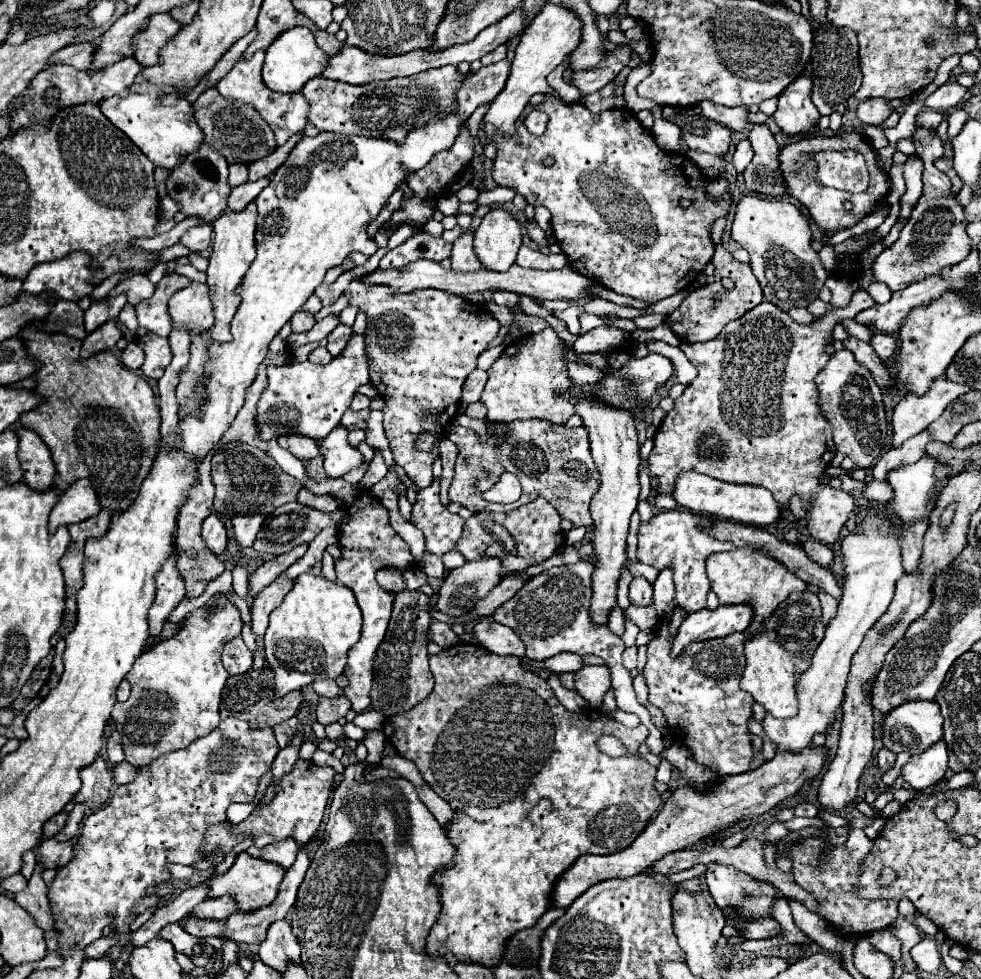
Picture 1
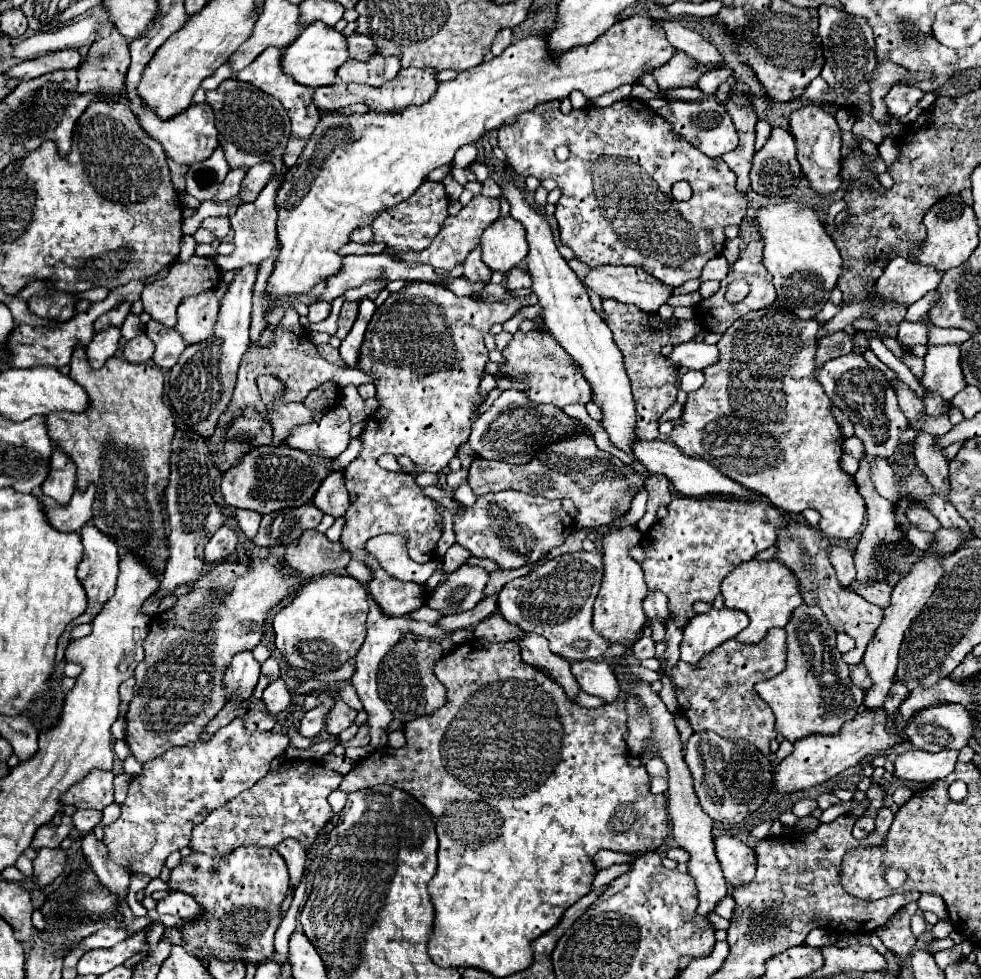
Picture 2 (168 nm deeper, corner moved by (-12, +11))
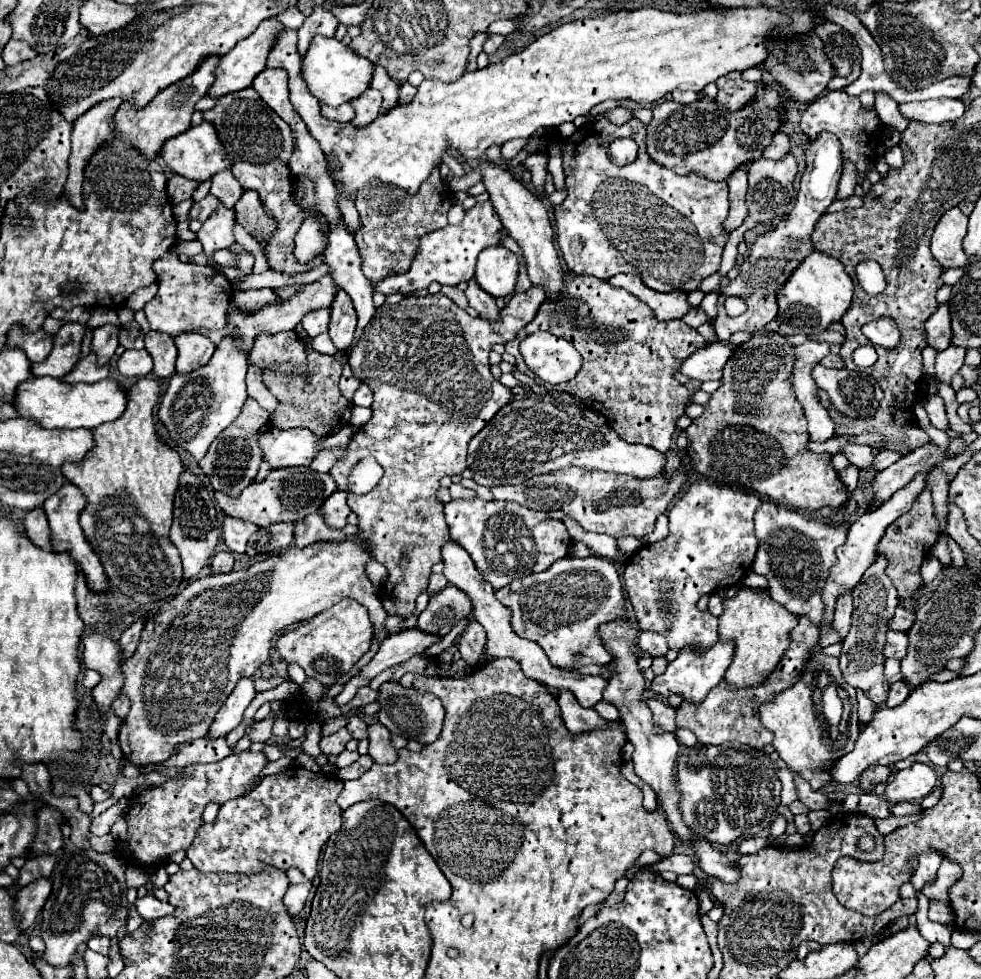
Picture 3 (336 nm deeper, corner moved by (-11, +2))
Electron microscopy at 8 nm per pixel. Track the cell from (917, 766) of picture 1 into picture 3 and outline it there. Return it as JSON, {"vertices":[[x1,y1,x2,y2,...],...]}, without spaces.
{"vertices":[[912,763,910,769,902,769,886,785,886,797,890,803,918,801,936,787,936,771,926,763]]}

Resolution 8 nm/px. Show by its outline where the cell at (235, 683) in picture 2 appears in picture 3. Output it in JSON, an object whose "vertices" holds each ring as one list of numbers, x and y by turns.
{"vertices":[[252,677,240,679,238,685,234,687,234,691,230,693,230,697,224,701,220,711,216,713,216,719,212,723,212,729,208,731,208,737,214,739,220,735,228,735,234,727,238,727,244,719,246,707,254,699,254,695,256,695,254,679]]}

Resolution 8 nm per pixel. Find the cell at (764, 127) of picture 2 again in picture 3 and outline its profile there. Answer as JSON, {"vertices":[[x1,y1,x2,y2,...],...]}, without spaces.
{"vertices":[[778,131,778,133,774,133,770,145,764,149,762,155,764,155,766,159,778,159,778,157,784,157,784,155,788,153,788,149,790,149,790,139,788,139,788,135,784,135,782,131]]}

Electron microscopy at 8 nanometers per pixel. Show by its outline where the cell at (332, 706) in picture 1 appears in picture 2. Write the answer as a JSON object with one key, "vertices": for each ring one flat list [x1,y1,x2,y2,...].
{"vertices":[[337,700,335,706,331,708,329,716,327,716,327,722,325,722,325,730,333,736,341,734,345,728,349,728,349,724,353,724,357,712,351,710,343,700]]}

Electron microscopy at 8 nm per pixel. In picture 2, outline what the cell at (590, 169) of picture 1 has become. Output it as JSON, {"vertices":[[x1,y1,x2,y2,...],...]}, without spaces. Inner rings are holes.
{"vertices":[[627,98,627,100,621,100,621,102,615,102,607,108,597,108,597,106,585,106,583,110,571,110,571,114,563,114,559,110,557,104,545,104,541,106,539,110,533,110,533,112,525,112,517,118,517,124,511,124,511,126,505,126,499,130,499,148,507,154,507,160,509,160,509,166,521,174,521,176,535,176,539,180,543,178,553,178,559,186,559,190,563,192,559,202,557,202,557,210,555,210,555,218,559,222,559,232,561,232,561,242,565,246,569,246,573,252,575,252,575,258,581,260,585,266,589,268,597,268,601,264,613,264,613,266,637,266,641,270,645,270,647,274,655,276,659,282,663,284,669,284,669,286,681,286,685,284,687,280,691,278,699,278,701,276,701,270,703,266,719,256,723,252,723,246,725,246,725,228,727,226,733,226,733,224,741,224,741,220,745,218,745,212,747,212,747,196,741,196,735,188,735,176,733,172,729,172,729,166,721,160,721,158,707,158,705,154,701,154,697,148,693,148,693,144,677,138,669,124,665,120,661,120,661,116,657,112,653,112,645,102,641,100,635,100,635,98],[559,144,565,144,569,148,569,158,565,162,557,162,555,158,555,148],[679,180,685,180,691,184,693,188,693,196,691,200,687,202,677,202,673,200,671,196,671,188,675,182]]}

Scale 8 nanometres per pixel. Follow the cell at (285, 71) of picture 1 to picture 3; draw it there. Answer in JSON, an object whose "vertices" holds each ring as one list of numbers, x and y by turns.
{"vertices":[[316,35,302,59,302,77,308,85,308,91,320,101,330,107,338,107,368,89,372,81,372,63,348,49,342,41,334,37]]}

